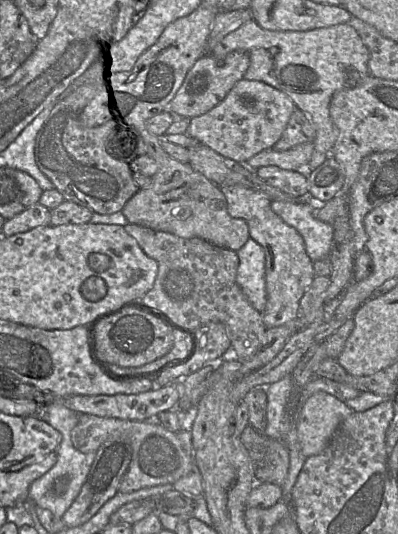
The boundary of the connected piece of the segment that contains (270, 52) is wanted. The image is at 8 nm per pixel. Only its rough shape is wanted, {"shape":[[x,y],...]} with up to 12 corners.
{"shape":[[252,19],[210,53],[286,93],[333,156],[336,91],[371,76],[348,23],[274,31]]}

